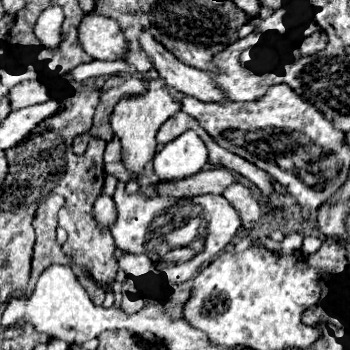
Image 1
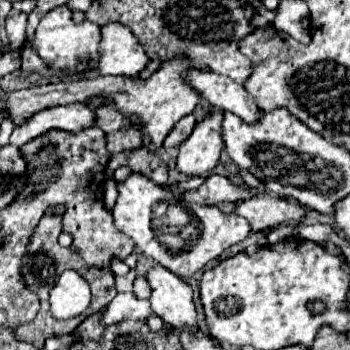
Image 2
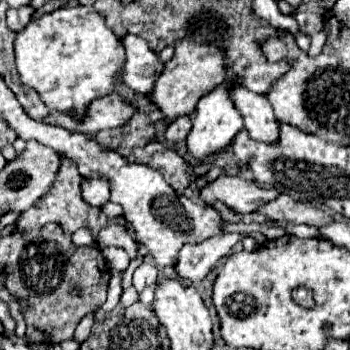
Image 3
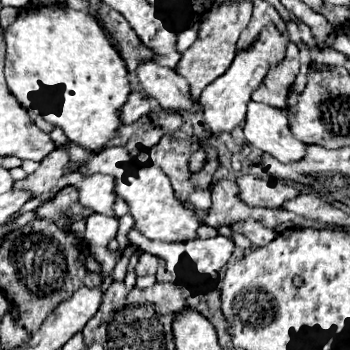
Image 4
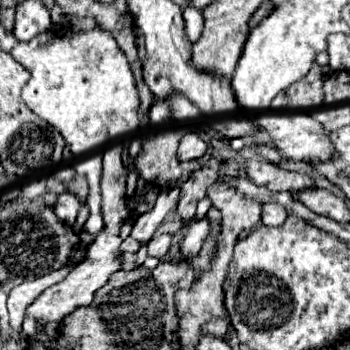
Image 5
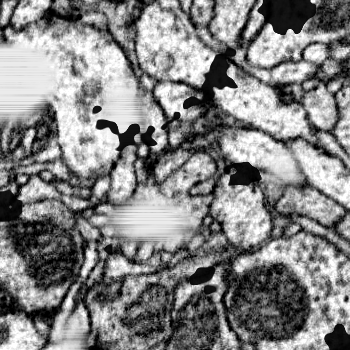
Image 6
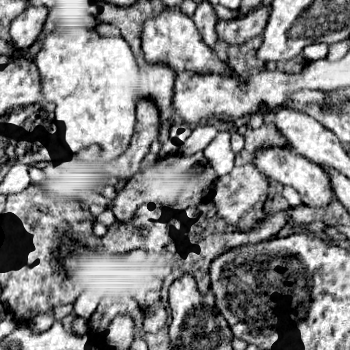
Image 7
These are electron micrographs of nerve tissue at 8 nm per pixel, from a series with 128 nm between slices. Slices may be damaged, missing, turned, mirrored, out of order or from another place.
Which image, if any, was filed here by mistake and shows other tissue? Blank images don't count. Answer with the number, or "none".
none

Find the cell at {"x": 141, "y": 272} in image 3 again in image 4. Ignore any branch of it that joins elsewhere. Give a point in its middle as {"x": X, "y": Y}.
{"x": 148, "y": 267}

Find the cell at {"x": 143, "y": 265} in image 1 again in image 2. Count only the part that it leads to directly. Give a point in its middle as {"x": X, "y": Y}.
{"x": 173, "y": 300}

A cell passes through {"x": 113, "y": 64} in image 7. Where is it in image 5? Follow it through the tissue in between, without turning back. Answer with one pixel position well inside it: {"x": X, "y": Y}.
{"x": 82, "y": 87}

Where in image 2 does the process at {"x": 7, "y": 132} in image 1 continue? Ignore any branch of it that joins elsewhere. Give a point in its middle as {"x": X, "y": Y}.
{"x": 69, "y": 117}

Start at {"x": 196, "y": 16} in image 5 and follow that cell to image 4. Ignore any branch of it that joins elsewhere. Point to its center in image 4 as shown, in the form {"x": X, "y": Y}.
{"x": 188, "y": 37}

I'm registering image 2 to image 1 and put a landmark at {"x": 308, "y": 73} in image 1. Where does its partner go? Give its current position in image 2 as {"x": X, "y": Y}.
{"x": 300, "y": 79}

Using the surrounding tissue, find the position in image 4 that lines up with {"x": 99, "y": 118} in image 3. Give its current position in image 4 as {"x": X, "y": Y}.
{"x": 102, "y": 122}

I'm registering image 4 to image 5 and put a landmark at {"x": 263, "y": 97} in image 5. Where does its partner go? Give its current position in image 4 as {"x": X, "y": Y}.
{"x": 252, "y": 84}

